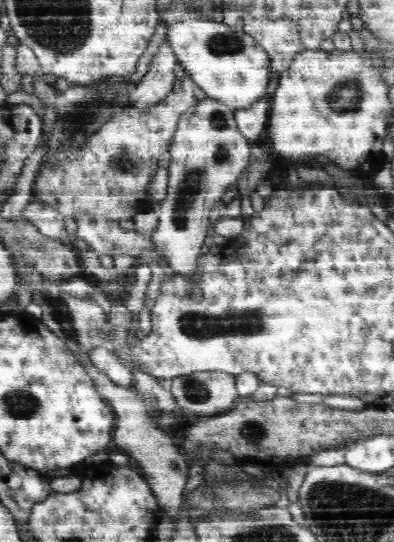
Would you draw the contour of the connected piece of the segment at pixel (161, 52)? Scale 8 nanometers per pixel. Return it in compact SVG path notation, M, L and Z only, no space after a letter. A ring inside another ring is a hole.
M165 40L153 56L148 72L135 85L126 105L149 109L160 103L173 90L177 63L173 50Z

